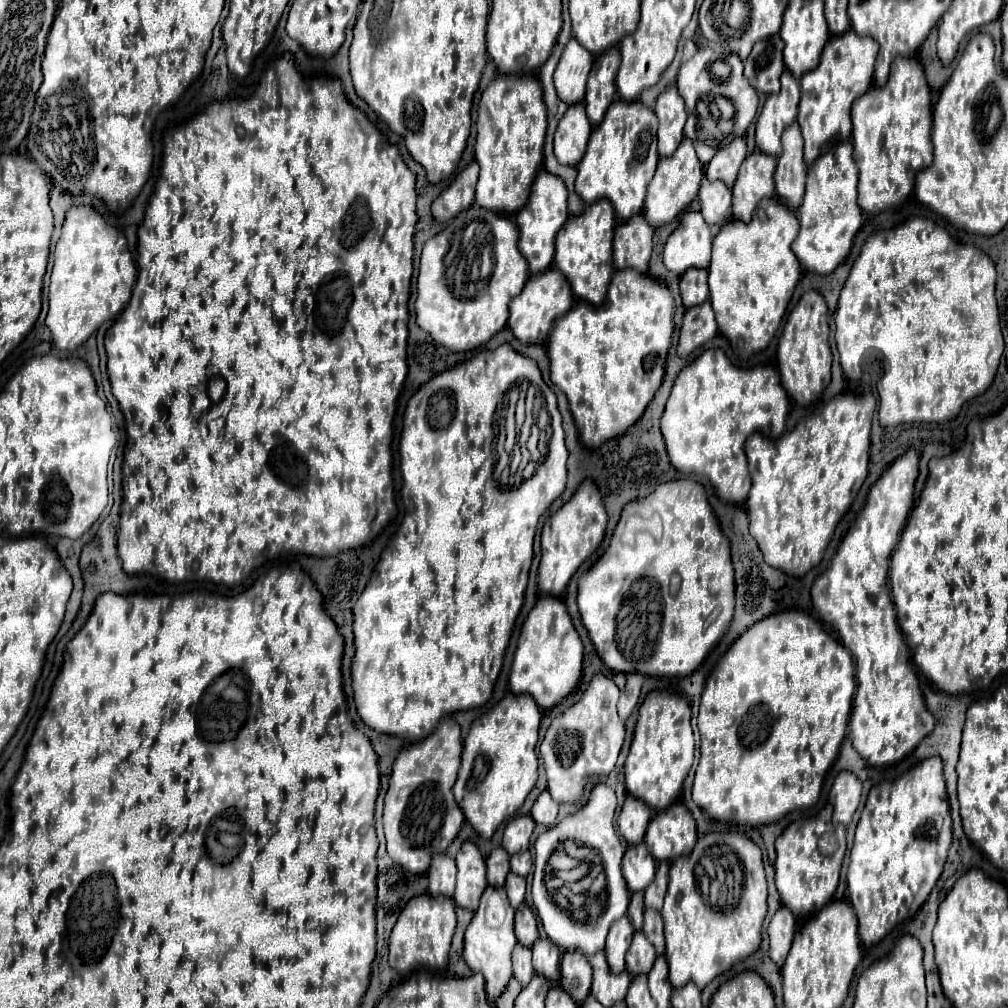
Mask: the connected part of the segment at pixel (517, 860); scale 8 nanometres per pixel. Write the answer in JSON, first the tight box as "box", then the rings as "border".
{"box":[510,851,532,877],"border":[[[530,851],[514,853],[510,857],[510,869],[512,869],[512,873],[526,877],[530,873],[530,869],[532,869],[532,855],[530,855]]]}

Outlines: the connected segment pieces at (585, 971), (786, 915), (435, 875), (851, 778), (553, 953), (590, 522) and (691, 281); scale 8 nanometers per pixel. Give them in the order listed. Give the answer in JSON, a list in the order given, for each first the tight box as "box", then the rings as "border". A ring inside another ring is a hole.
[{"box":[560,953,592,1003],"border":[[[564,953],[560,969],[560,987],[572,995],[576,1003],[582,1003],[590,993],[592,967],[582,953]]]},{"box":[768,905,796,967],"border":[[[784,905],[776,911],[776,915],[770,921],[770,927],[768,927],[770,957],[774,963],[778,963],[778,967],[784,963],[786,953],[790,951],[792,937],[794,937],[794,925],[796,925],[796,919],[790,913],[790,909],[786,909]]]},{"box":[428,855,456,897],"border":[[[434,855],[428,869],[428,893],[452,897],[456,885],[456,863],[448,855]]]},{"box":[830,771,862,825],"border":[[[840,771],[830,789],[830,803],[834,805],[834,821],[848,825],[860,803],[862,781],[852,771]]]},{"box":[532,939,562,983],"border":[[[538,939],[532,945],[532,953],[534,953],[534,971],[556,983],[558,981],[560,955],[562,955],[558,945],[554,945],[550,939]]]},{"box":[538,479,606,597],"border":[[[586,479],[580,483],[570,501],[566,501],[542,529],[542,559],[538,567],[538,589],[542,593],[562,597],[574,571],[588,559],[604,539],[606,531],[606,509],[598,487]]]},{"box":[680,269,708,307],"border":[[[688,269],[680,279],[684,307],[696,307],[708,299],[708,271],[706,269]]]}]

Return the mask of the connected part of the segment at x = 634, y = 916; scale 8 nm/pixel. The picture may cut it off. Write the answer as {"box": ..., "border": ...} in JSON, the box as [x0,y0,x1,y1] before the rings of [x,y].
{"box":[626,893,644,931],"border":[[[632,893],[626,915],[632,919],[632,925],[636,931],[642,929],[642,913],[644,913],[644,893]]]}

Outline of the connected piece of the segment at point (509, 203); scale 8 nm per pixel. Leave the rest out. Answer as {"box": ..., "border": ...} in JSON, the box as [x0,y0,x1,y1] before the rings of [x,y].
{"box":[474,75,546,213],"border":[[[498,75],[482,93],[478,103],[476,119],[476,151],[474,159],[480,165],[478,185],[476,185],[476,203],[484,209],[496,213],[514,213],[518,211],[530,193],[530,185],[542,165],[542,145],[546,135],[546,105],[542,99],[542,87],[532,75]]]}

